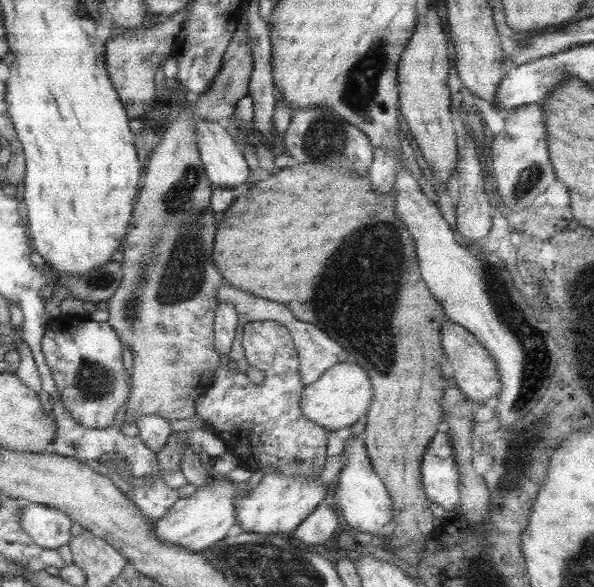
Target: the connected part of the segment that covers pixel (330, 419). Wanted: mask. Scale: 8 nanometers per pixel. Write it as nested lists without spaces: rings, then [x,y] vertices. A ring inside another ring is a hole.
[[[338,363],[330,367],[315,383],[304,386],[302,414],[308,420],[335,432],[354,425],[369,411],[372,385],[368,373],[356,363]]]

